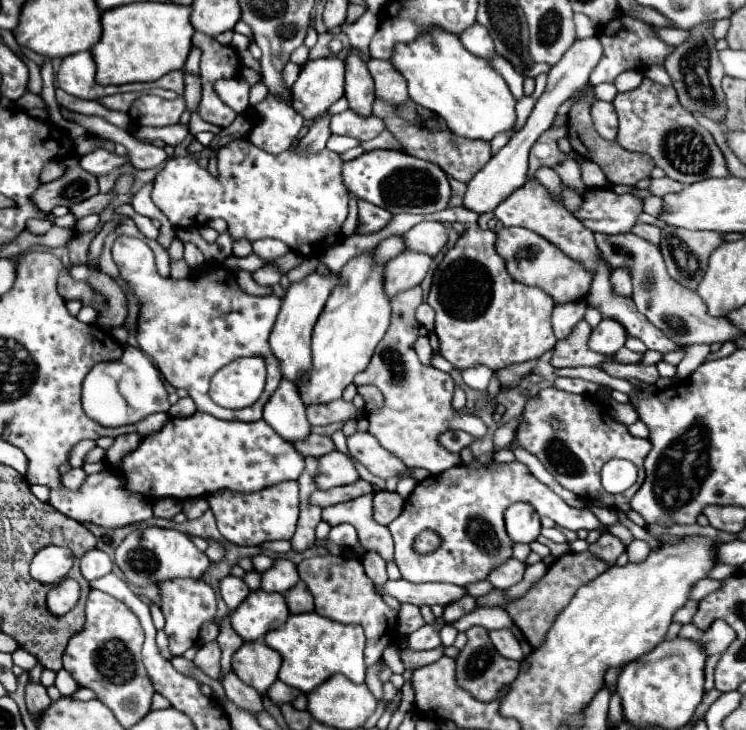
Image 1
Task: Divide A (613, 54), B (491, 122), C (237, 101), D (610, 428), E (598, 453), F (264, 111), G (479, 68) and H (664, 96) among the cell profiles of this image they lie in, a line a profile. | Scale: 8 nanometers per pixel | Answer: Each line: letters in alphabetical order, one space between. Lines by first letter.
A
B G
C
D E
F
H

